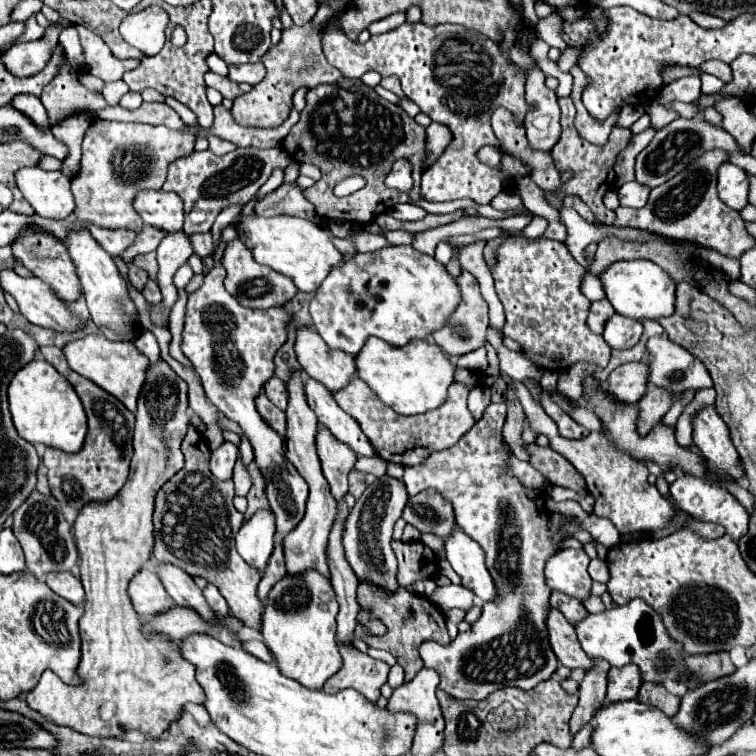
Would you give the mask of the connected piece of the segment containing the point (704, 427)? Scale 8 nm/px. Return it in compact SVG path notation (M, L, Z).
M707 406L703 412L699 412L693 418L693 442L701 450L701 454L723 474L731 476L733 480L741 480L743 474L743 464L741 458L731 442L729 428L725 422L717 416L713 406Z

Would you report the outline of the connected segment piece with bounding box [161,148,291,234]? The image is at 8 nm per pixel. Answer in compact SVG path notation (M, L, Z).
M237 148L231 154L217 156L209 150L205 152L193 152L189 158L179 158L169 166L169 176L161 190L175 192L185 204L187 222L183 226L185 234L197 234L197 232L209 232L217 214L225 210L231 204L245 206L249 200L253 200L259 192L259 188L267 182L273 168L287 168L291 162L289 154L281 148Z

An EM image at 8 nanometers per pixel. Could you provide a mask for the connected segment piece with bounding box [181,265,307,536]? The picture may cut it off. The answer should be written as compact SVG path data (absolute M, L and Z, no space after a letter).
M222 265L215 266L205 276L203 284L193 294L189 294L181 350L199 374L209 402L215 404L223 416L235 420L251 440L255 462L267 480L267 498L271 510L277 516L277 534L283 536L305 516L307 482L285 458L281 436L271 430L255 410L255 398L265 380L273 376L273 356L287 342L287 324L293 320L293 314L285 310L285 306L275 306L269 310L241 306L237 298L225 290L225 276L225 268Z

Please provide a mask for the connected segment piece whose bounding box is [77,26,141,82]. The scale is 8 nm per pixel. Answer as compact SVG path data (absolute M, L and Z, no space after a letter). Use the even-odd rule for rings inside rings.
M79 26L77 30L79 30L81 46L87 58L83 73L99 76L103 82L115 82L115 80L121 80L121 76L127 70L133 70L140 65L139 59L119 60L115 58L111 50L105 46L105 42L97 34L89 32L85 26Z

